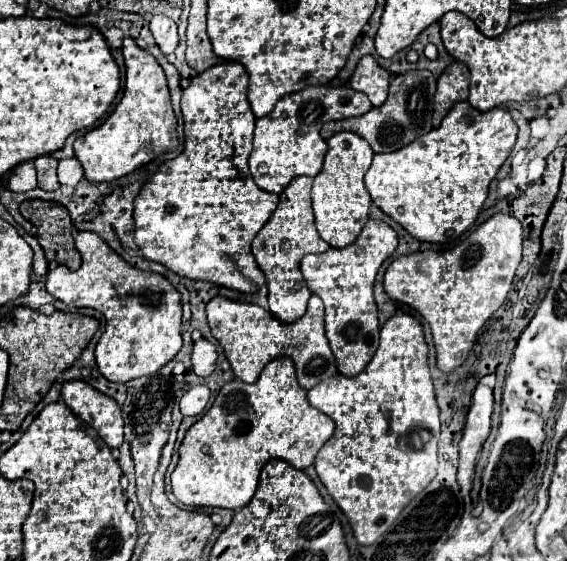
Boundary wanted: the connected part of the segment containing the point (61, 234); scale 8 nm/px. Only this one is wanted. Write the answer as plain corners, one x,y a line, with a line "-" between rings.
25,200
21,216
37,228
37,240
49,262
79,268
81,256
73,242
73,224
65,206
45,200

